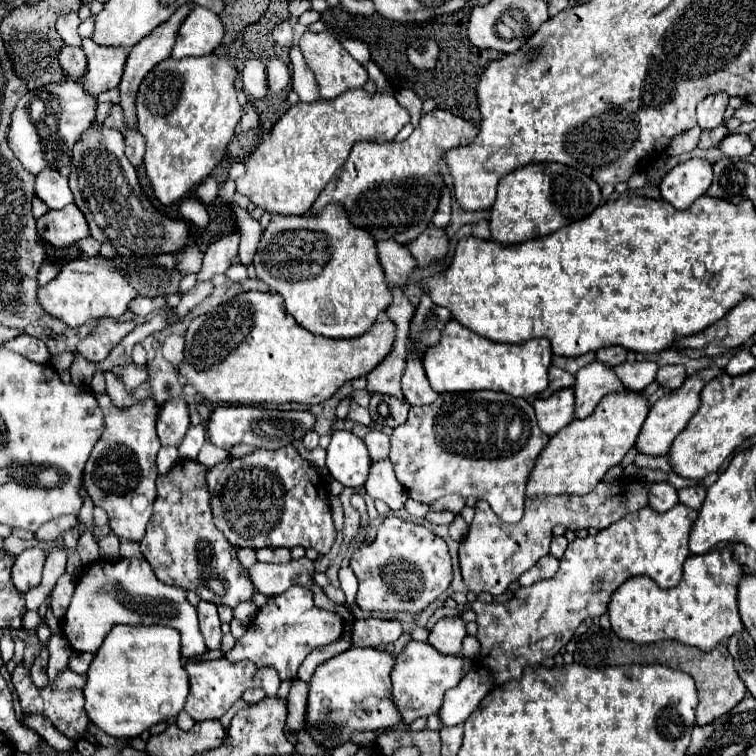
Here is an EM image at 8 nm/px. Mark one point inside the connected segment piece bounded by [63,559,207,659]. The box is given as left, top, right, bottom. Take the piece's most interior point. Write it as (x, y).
(127, 592)

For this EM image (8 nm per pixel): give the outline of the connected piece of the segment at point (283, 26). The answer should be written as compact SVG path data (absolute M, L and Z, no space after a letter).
M279 23L275 29L273 29L273 39L277 45L281 47L291 47L293 43L293 31L291 31L291 25L289 23Z

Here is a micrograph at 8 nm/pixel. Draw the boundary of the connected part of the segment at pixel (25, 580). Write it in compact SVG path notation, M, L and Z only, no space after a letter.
M33 547L15 557L13 565L13 583L21 593L27 593L31 587L41 583L41 573L47 553L41 547Z

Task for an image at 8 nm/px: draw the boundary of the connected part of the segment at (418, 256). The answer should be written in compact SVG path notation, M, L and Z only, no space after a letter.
M427 225L427 229L413 241L405 245L419 265L429 265L435 259L441 259L447 253L447 233L435 225Z

